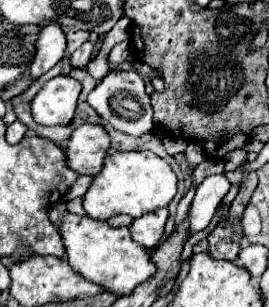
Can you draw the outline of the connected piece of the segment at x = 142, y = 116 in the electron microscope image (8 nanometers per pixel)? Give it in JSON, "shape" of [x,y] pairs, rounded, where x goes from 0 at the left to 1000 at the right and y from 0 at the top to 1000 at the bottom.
{"shape":[[[498,225],[401,238],[327,309],[327,336],[387,394],[401,394],[446,433],[520,446],[572,420],[572,394],[565,394],[572,362],[558,342],[558,309],[535,303],[535,257]]]}

